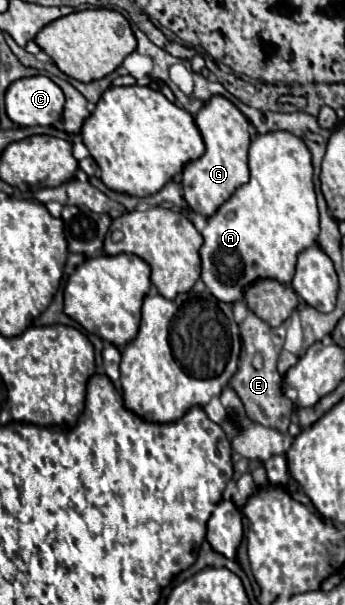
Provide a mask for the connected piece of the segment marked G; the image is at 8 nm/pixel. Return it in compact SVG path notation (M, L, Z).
M214 95L208 103L204 103L194 121L202 133L206 151L202 157L186 163L182 171L182 193L194 213L210 217L240 185L248 183L250 123L240 113L240 109L222 95Z

